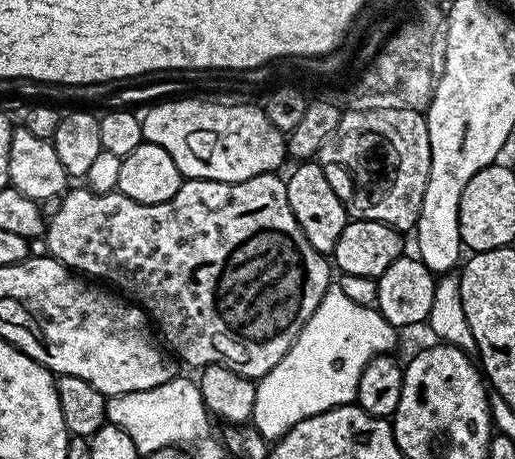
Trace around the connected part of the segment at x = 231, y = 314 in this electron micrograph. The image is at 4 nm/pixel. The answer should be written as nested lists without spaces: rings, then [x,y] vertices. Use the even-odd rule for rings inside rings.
[[[273,172],[254,176],[250,180],[242,180],[241,182],[215,182],[214,180],[190,178],[180,185],[178,192],[174,192],[174,196],[170,196],[170,200],[166,200],[162,204],[138,204],[138,200],[130,200],[130,196],[119,192],[99,194],[96,190],[75,190],[72,188],[63,195],[59,210],[47,219],[48,253],[68,269],[75,270],[77,274],[87,276],[89,279],[99,280],[101,283],[123,292],[129,299],[135,300],[143,306],[146,313],[150,315],[151,321],[158,327],[167,349],[183,365],[185,362],[188,366],[203,368],[213,364],[231,364],[232,370],[236,374],[258,380],[262,376],[266,376],[270,372],[270,368],[274,368],[274,364],[278,364],[278,360],[282,360],[282,356],[286,356],[286,352],[290,352],[294,340],[302,332],[306,320],[310,320],[310,316],[314,316],[314,308],[318,308],[322,296],[326,296],[328,287],[334,282],[334,270],[329,259],[317,252],[310,244],[310,240],[306,240],[302,228],[298,228],[298,220],[294,220],[294,212],[290,212],[290,200],[286,196],[287,181],[283,177],[279,178],[280,176],[279,173]]]

